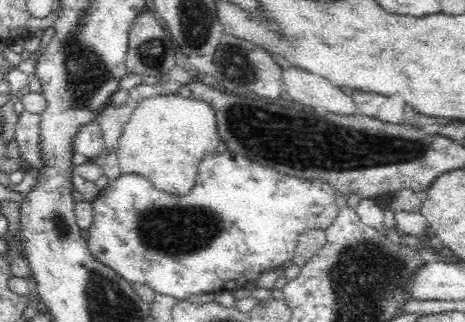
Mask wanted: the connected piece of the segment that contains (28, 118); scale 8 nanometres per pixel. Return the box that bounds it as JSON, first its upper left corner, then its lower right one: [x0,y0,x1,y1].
[16,111,46,168]

